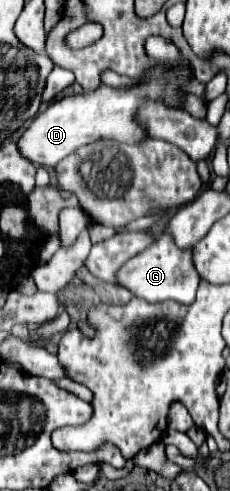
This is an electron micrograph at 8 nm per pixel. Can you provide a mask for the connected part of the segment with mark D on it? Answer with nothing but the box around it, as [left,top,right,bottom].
[16,68,190,166]

